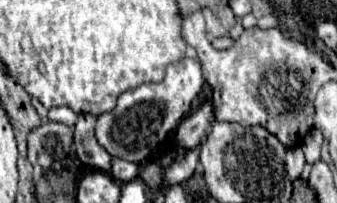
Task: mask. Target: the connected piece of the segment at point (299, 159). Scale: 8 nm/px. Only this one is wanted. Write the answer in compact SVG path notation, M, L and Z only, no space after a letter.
M300 146L288 148L288 152L286 152L286 162L284 162L284 164L286 164L286 172L288 172L290 180L298 180L300 174L302 174L302 168L304 168L304 164L306 164L302 148L300 148Z

